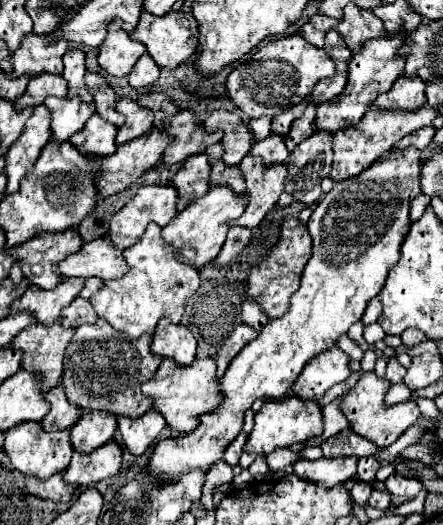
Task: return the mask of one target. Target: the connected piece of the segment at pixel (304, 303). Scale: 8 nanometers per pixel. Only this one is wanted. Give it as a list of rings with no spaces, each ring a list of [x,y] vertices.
[[[409,146],[399,152],[391,152],[389,156],[377,158],[369,170],[363,170],[361,174],[335,184],[333,190],[323,196],[321,204],[317,204],[315,212],[311,214],[311,218],[307,222],[307,228],[313,238],[313,256],[303,270],[299,290],[291,296],[289,310],[285,312],[283,318],[271,320],[259,332],[259,336],[253,342],[249,342],[237,354],[237,358],[233,358],[233,362],[229,364],[229,368],[219,384],[223,402],[215,410],[199,416],[199,426],[193,432],[157,442],[151,462],[147,466],[147,470],[153,476],[157,476],[161,480],[177,480],[177,476],[181,476],[183,472],[189,472],[193,468],[207,472],[211,468],[211,464],[221,460],[229,442],[235,440],[235,436],[241,432],[243,414],[245,414],[245,410],[249,410],[253,406],[253,402],[257,398],[273,398],[273,400],[283,398],[291,390],[291,386],[297,380],[297,376],[301,374],[303,366],[319,352],[333,348],[337,344],[337,338],[341,334],[345,334],[351,324],[361,320],[361,316],[367,308],[367,302],[381,292],[389,270],[399,260],[401,244],[411,228],[409,202],[421,194],[421,184],[419,184],[421,164],[423,164],[421,150]]]

